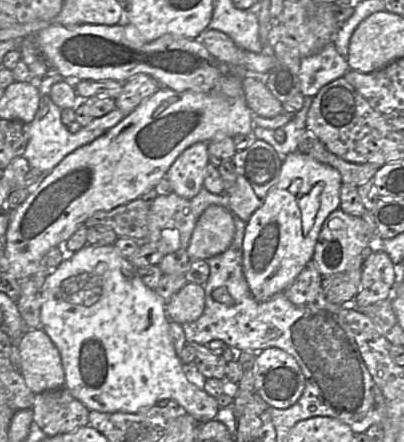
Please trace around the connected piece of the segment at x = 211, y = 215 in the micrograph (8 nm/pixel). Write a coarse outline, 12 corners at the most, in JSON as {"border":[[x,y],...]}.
{"border":[[208,206],[187,247],[190,261],[224,252],[234,235],[232,212]]}

